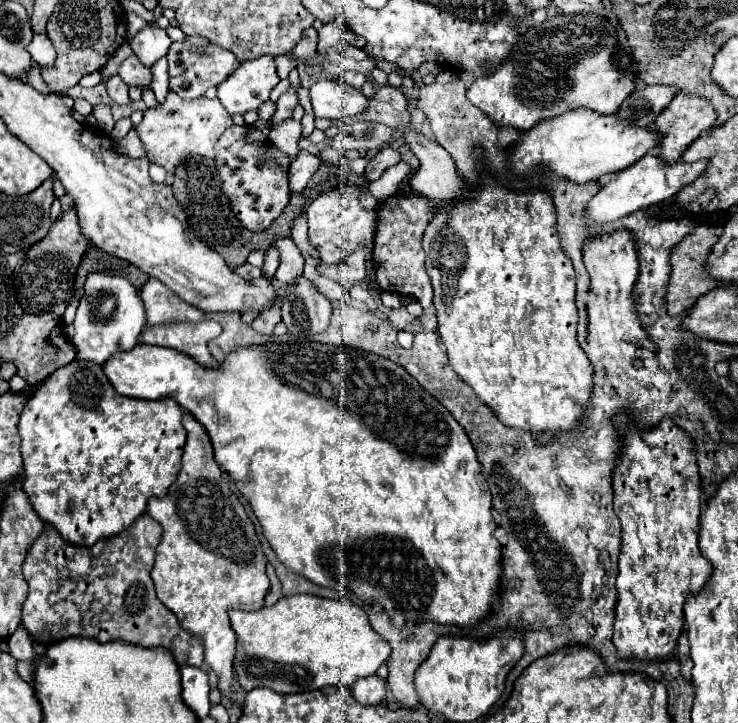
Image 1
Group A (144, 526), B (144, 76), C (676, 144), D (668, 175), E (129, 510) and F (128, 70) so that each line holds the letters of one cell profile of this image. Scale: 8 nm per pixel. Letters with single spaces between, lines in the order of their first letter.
A
B F
C
D
E

